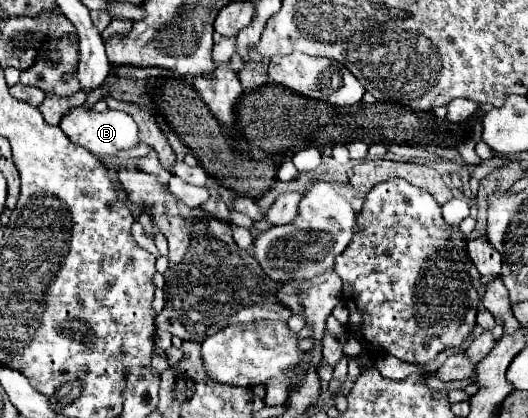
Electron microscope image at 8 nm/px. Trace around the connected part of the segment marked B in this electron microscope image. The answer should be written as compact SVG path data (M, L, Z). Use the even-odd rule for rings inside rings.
M74 107L62 117L60 129L68 135L68 139L72 143L76 143L76 145L88 149L92 155L104 157L104 159L116 159L116 155L120 151L128 151L138 145L138 127L136 127L134 119L124 111L108 109L104 113L96 113L92 109Z

